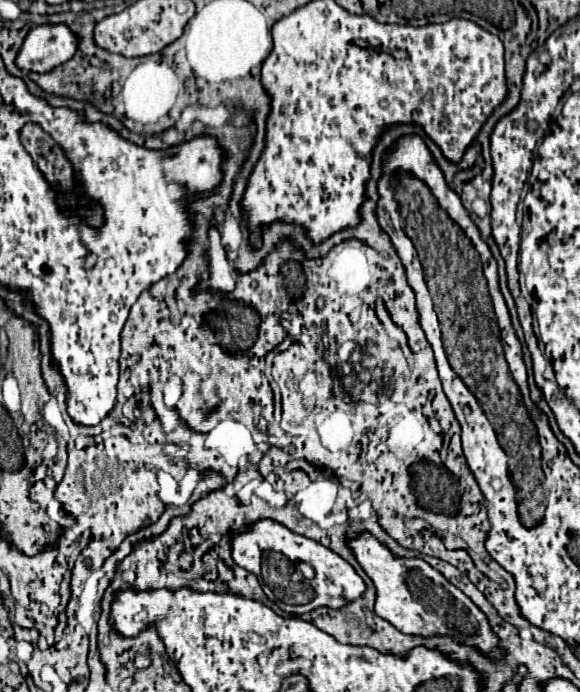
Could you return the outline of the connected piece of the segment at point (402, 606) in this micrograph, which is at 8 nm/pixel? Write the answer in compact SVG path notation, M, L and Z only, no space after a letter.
M363 531L347 539L347 545L363 571L375 583L377 601L375 613L395 625L401 633L409 635L451 635L455 641L479 647L491 657L501 657L497 647L499 639L491 631L485 613L481 613L473 601L451 585L437 569L433 569L421 557L395 557L387 545L375 539L369 531Z

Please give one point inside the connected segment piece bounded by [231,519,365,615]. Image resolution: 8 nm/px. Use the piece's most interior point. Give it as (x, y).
(335, 583)

